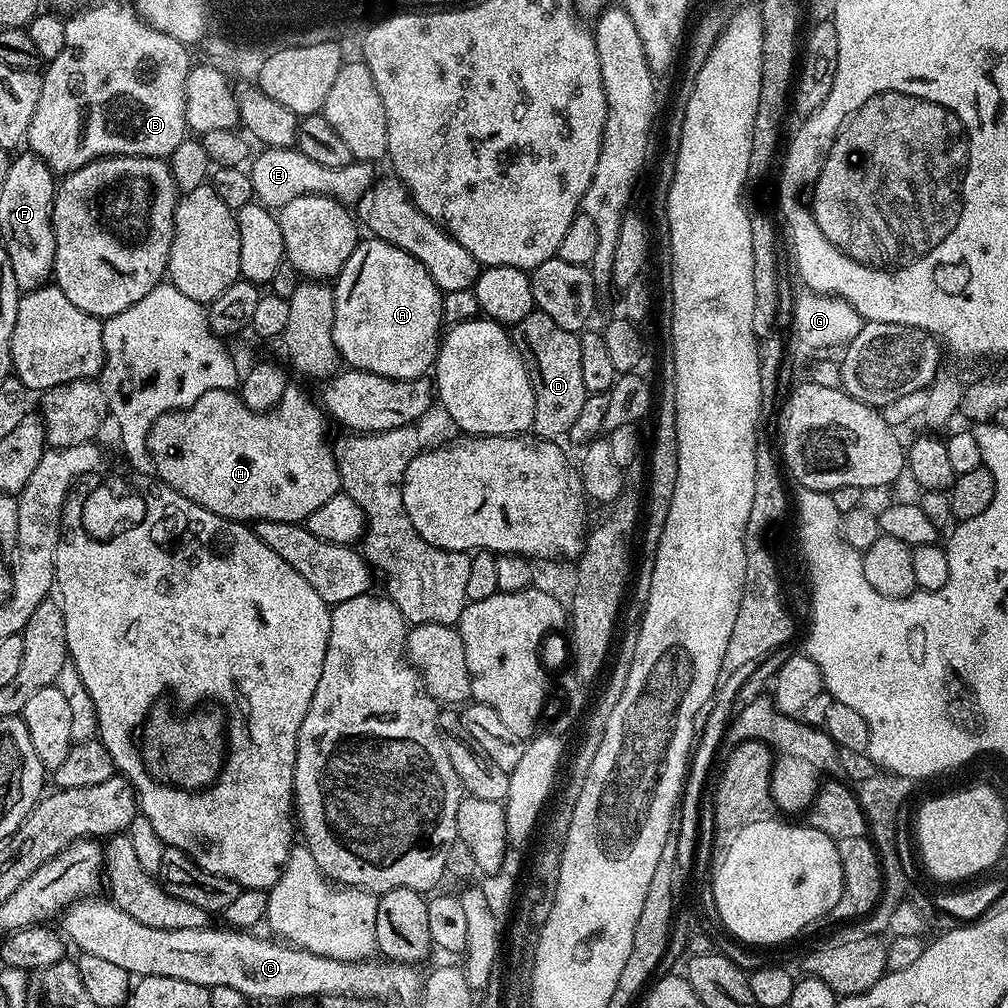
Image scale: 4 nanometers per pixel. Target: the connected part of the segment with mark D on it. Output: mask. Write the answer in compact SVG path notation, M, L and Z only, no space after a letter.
M539 310L526 314L522 322L514 325L510 335L530 374L534 390L534 422L531 431L542 440L559 441L567 437L582 406L586 406L589 395L586 382L582 382L580 336L570 330L562 330L562 326L558 326L550 314Z

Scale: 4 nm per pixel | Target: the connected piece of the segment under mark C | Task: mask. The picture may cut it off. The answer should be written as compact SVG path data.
M104 898L77 900L64 909L62 919L62 932L71 947L73 944L80 952L98 954L98 958L115 962L133 977L182 978L182 982L194 982L209 990L238 990L252 1002L304 1000L307 996L358 996L373 1002L381 1000L384 1004L396 1004L399 1000L408 1004L411 1000L413 1003L422 991L421 973L416 973L412 969L415 967L408 962L387 958L326 958L307 952L305 948L294 948L287 942L259 940L251 936L254 935L251 931L229 926L154 930L154 926L134 922L130 914L118 910L118 906Z

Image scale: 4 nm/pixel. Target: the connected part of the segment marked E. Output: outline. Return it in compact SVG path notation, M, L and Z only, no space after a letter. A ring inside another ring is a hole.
M264 148L255 153L250 164L252 178L252 194L265 208L278 210L291 202L293 198L303 196L333 196L343 204L355 205L372 188L373 182L378 179L373 165L367 160L353 160L352 163L339 168L338 166L321 166L318 162L306 158L300 149L290 148Z

